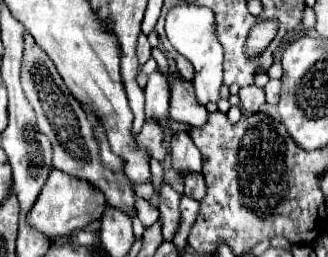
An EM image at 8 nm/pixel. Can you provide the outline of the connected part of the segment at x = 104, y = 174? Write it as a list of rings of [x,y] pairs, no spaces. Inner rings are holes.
[[[25,32],[23,38],[25,38],[25,46],[23,46],[23,60],[21,60],[21,86],[37,114],[39,130],[43,130],[43,134],[51,140],[53,166],[67,174],[89,180],[91,184],[95,184],[97,188],[103,190],[107,204],[123,210],[125,214],[129,214],[133,218],[137,214],[137,208],[135,208],[135,194],[131,190],[131,184],[127,182],[127,176],[121,172],[113,172],[101,164],[99,144],[97,144],[97,138],[93,132],[93,122],[89,122],[87,112],[79,106],[79,102],[75,102],[75,98],[71,98],[55,64],[37,46],[37,42],[31,38],[31,34]]]

